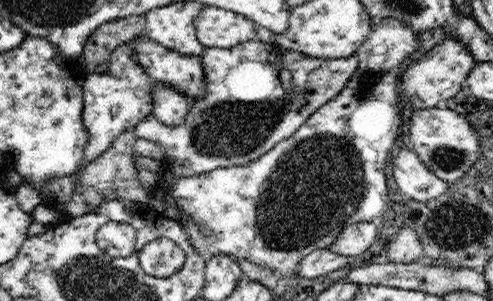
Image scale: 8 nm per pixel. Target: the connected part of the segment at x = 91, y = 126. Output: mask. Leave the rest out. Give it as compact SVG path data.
M123 43L111 52L109 67L104 73L91 72L86 76L83 87L83 126L87 129L87 146L83 148L84 170L91 162L102 157L102 154L113 144L119 134L128 127L136 127L140 119L152 114L151 84L149 73L135 63L131 43Z

